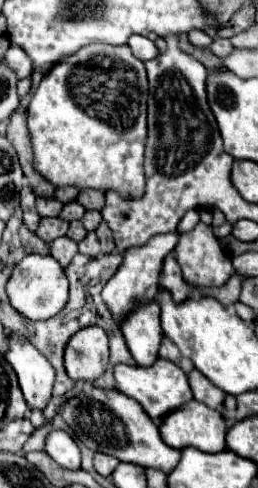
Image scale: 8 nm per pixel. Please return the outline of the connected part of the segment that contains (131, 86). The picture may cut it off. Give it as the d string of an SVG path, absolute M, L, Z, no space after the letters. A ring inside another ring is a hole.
M84 47L80 53L58 61L40 81L28 103L28 131L34 149L34 171L54 187L76 187L78 191L98 189L116 191L122 199L140 199L144 195L144 149L148 137L146 121L148 79L140 59L130 49L120 47L120 61L98 55Z

